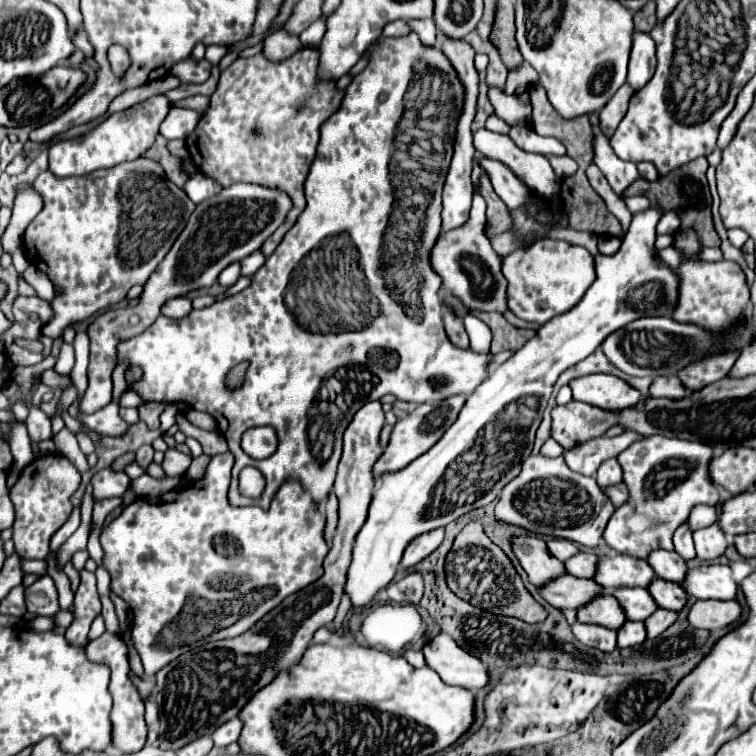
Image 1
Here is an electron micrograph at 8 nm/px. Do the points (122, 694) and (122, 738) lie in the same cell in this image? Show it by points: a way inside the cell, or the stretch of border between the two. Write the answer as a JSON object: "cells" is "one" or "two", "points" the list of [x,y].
{"cells":"one","points":[[120,716]]}

